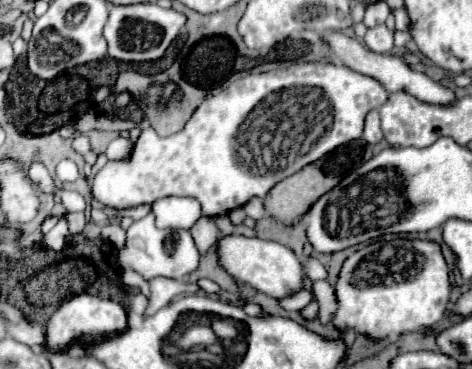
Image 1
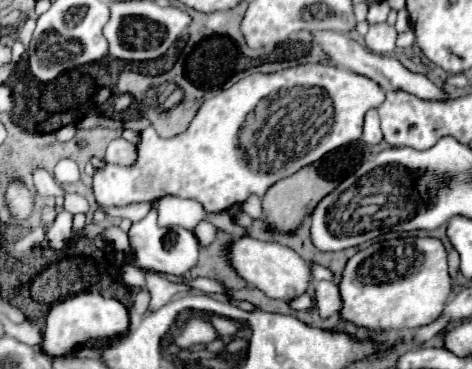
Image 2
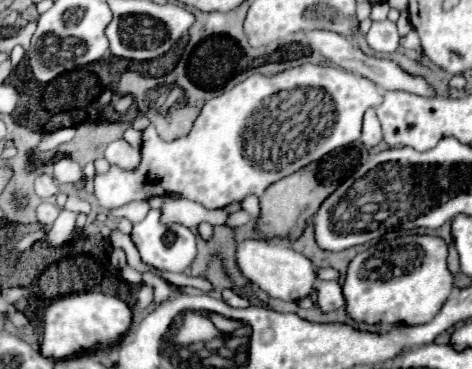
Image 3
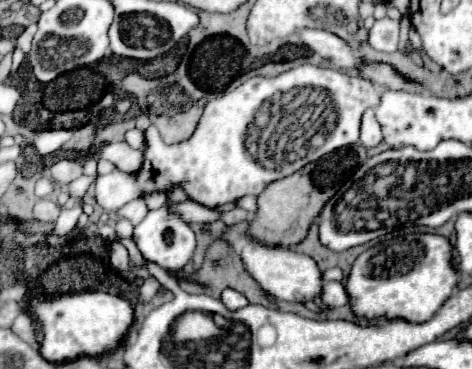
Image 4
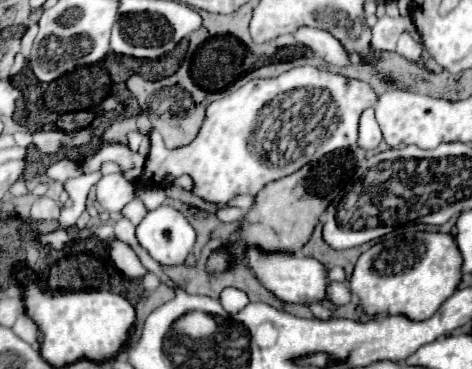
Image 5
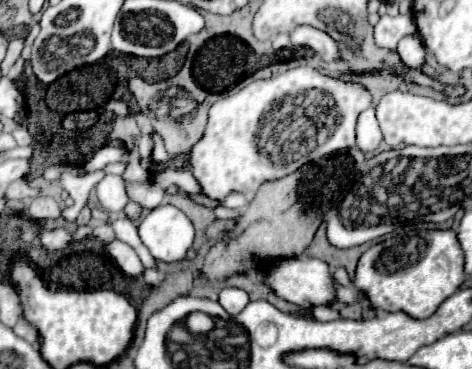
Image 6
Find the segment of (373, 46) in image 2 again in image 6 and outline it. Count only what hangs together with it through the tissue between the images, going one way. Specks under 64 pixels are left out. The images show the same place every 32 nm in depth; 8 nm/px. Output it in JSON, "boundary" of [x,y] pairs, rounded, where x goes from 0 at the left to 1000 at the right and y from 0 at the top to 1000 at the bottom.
{"boundary":[[[843,38],[843,43],[809,43],[805,60],[792,70],[792,108],[809,130],[839,130],[847,103],[869,98],[881,87],[881,60],[873,38]]]}

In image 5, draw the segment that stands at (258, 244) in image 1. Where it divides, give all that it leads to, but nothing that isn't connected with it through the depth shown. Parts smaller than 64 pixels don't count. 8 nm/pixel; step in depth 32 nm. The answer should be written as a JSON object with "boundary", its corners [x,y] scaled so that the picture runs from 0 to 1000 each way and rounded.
{"boundary":[[[542,672],[521,678],[521,715],[547,748],[547,759],[593,813],[623,818],[623,824],[661,824],[691,813],[691,775],[695,775],[695,732],[682,710],[653,699],[644,688],[610,694],[610,688],[559,688]]]}

